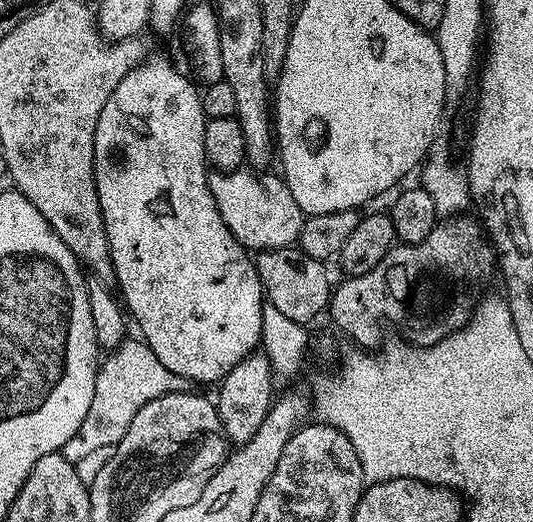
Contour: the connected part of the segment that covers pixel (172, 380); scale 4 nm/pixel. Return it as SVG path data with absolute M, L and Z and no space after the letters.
M135 337L126 338L105 358L98 366L91 408L80 425L79 433L67 441L67 445L61 450L64 458L74 464L96 449L115 447L126 435L136 413L147 402L153 401L155 397L169 395L171 392L188 391L191 387L189 380L171 373L155 357L154 351L144 343L144 340Z

